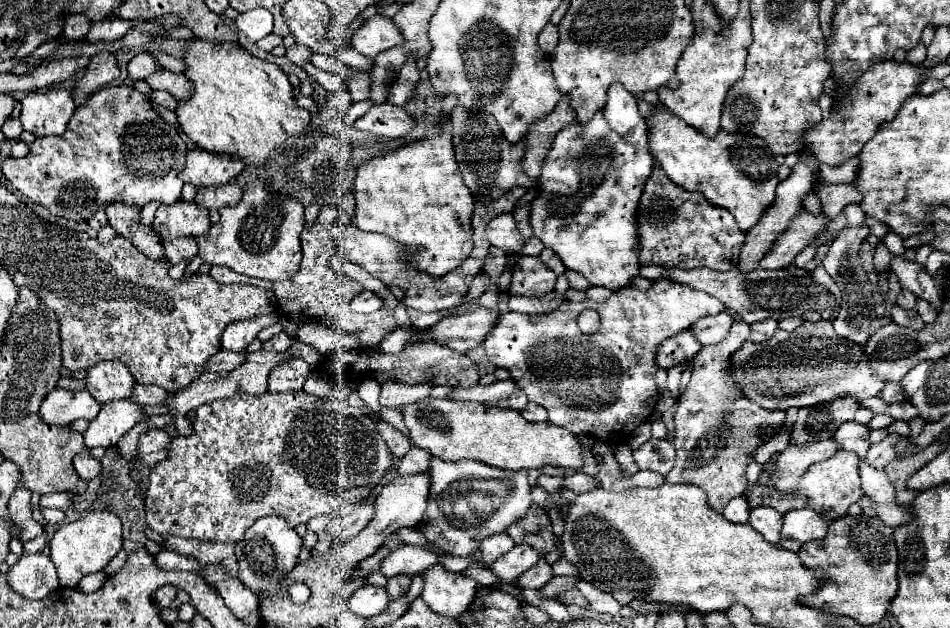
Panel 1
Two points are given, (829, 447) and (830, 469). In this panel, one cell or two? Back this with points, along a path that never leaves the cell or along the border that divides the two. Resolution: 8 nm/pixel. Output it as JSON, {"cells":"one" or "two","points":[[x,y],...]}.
{"cells":"two","points":[[772,487],[780,492],[797,490],[802,475],[813,464],[825,461],[842,450]]}

